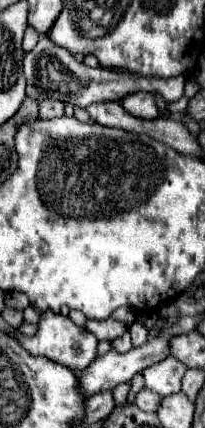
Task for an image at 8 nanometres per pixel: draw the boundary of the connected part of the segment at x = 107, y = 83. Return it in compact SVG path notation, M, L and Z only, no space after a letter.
M45 35L39 37L39 43L35 45L33 51L25 53L23 57L23 71L25 71L25 79L27 79L27 97L35 99L35 101L43 101L43 99L59 99L63 103L71 103L71 105L79 105L79 107L87 107L91 103L97 101L119 101L125 95L137 93L137 91L157 91L165 97L165 101L177 101L183 95L183 79L185 75L177 75L171 79L143 79L143 75L137 77L127 77L127 75L119 75L111 69L91 69L85 67L83 63L75 61L75 57L65 51L59 49L57 45L53 45L51 39L47 39Z

